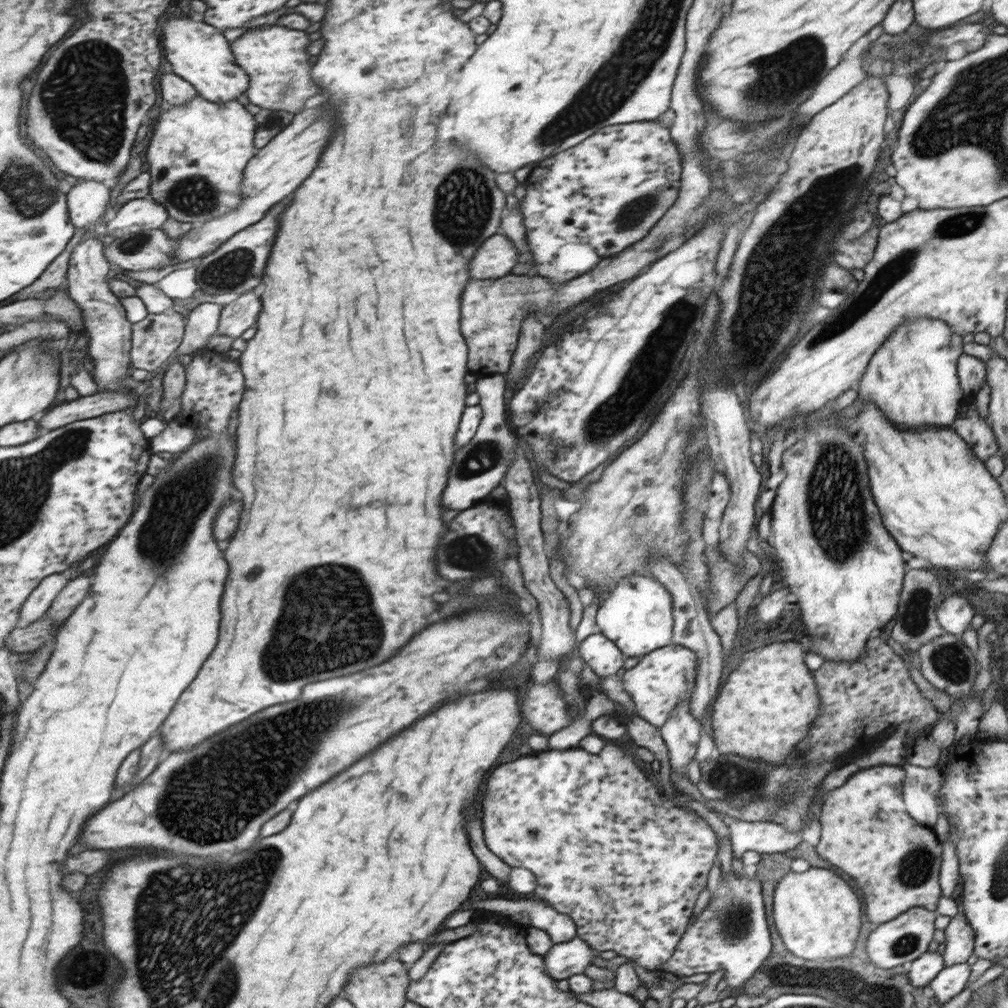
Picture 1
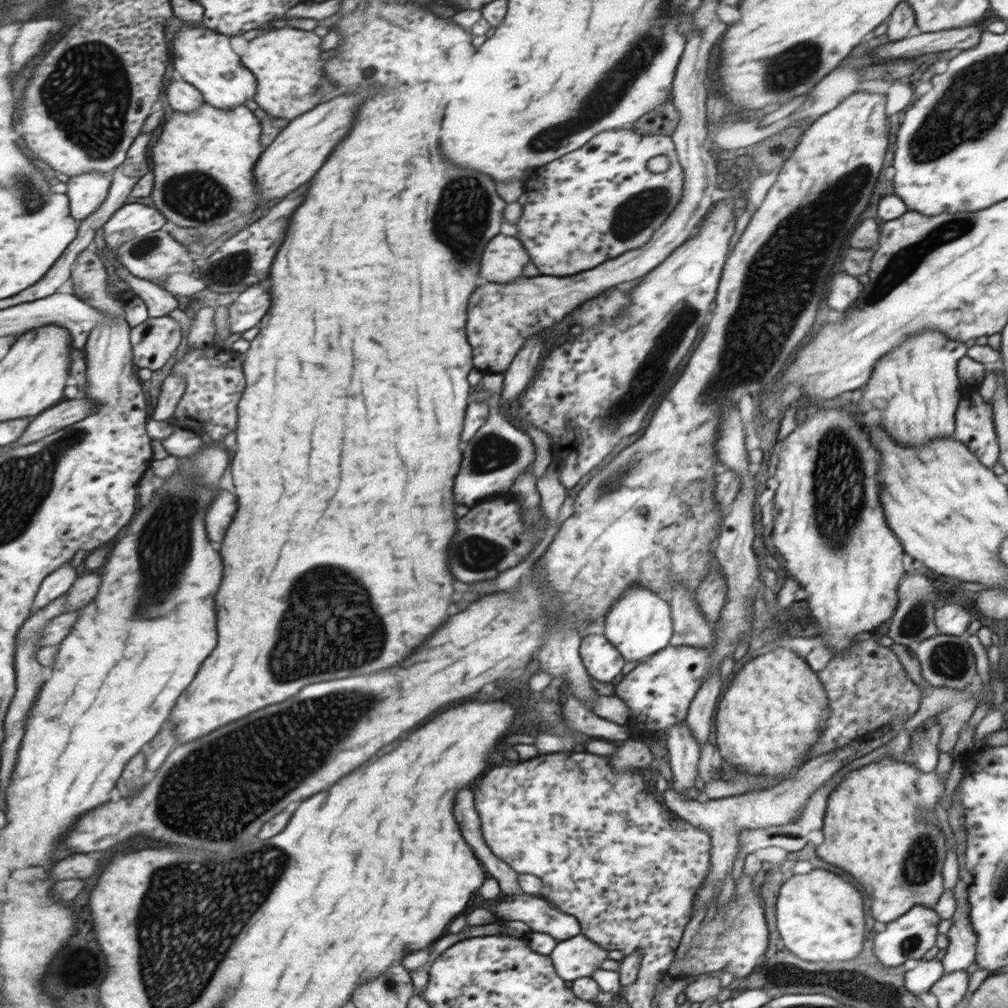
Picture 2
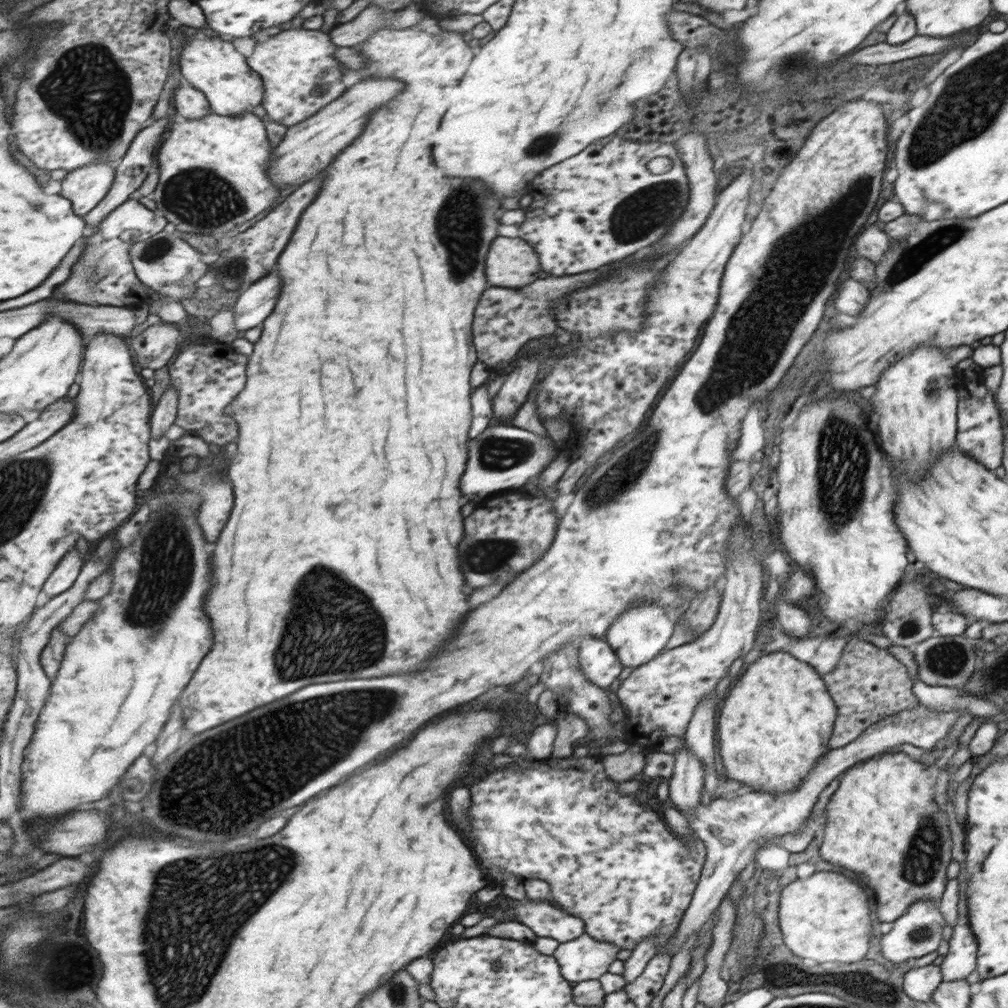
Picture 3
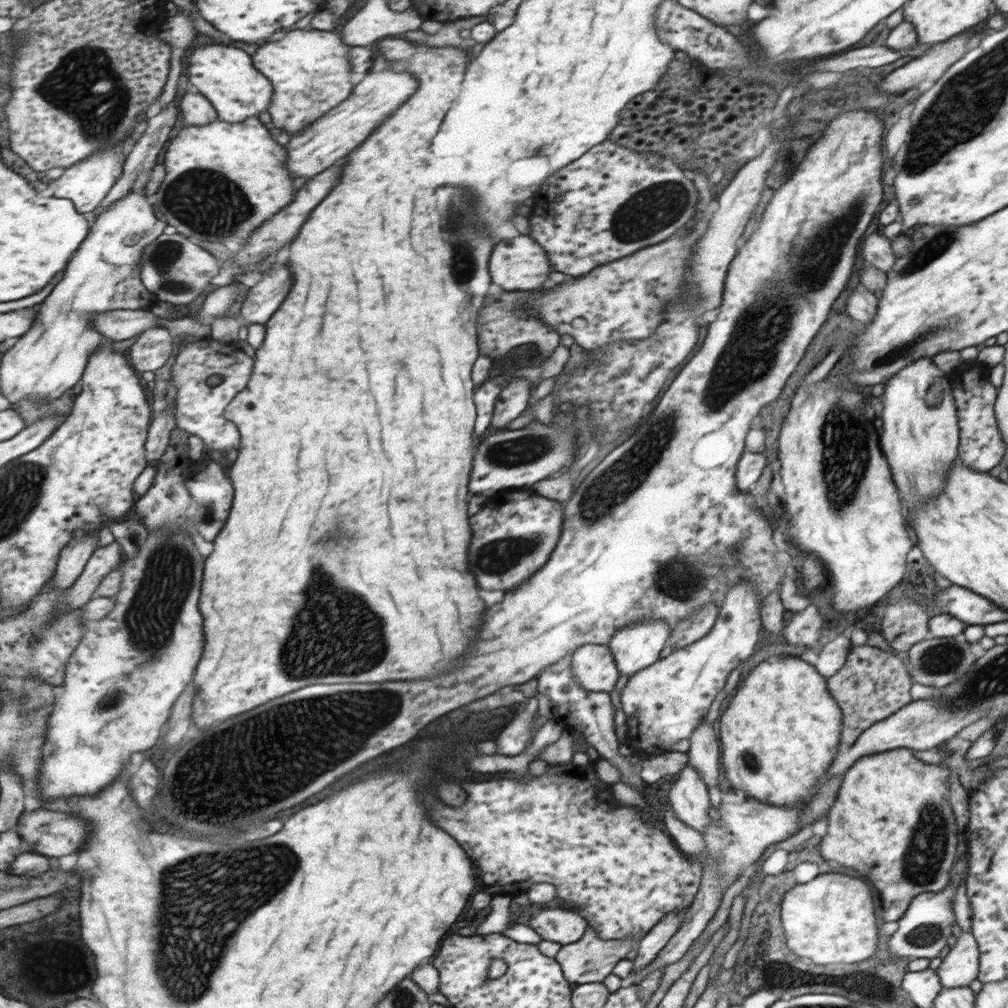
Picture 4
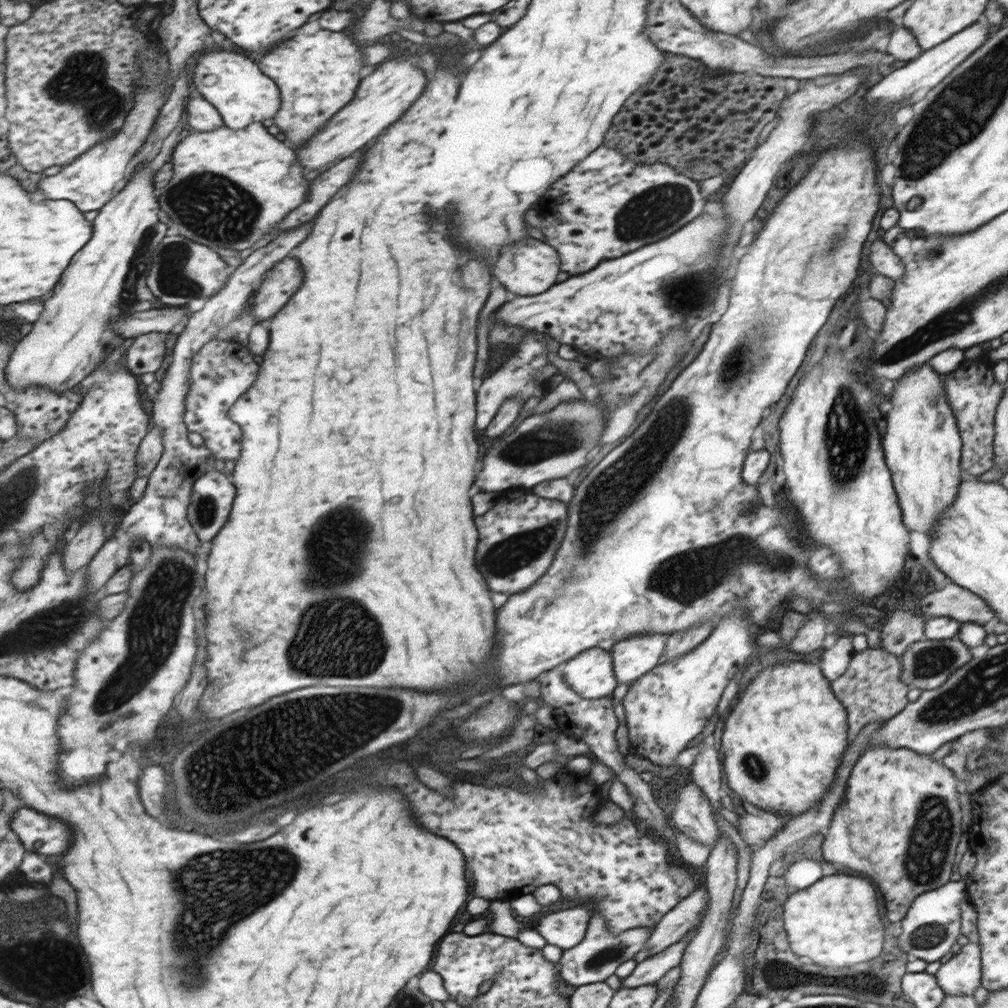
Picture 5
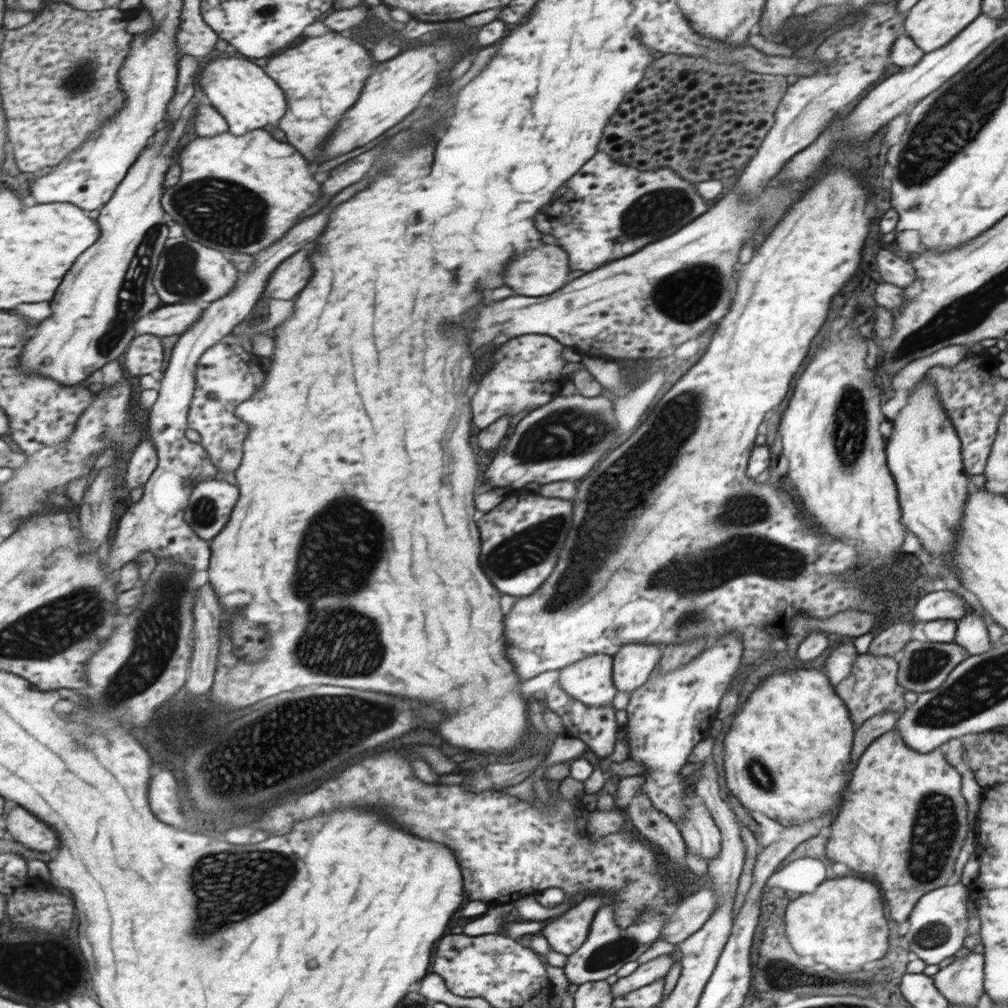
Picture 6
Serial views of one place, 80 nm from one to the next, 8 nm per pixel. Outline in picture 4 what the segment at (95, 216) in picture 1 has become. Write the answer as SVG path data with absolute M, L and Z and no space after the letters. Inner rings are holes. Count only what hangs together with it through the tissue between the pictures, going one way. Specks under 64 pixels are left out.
M137 129L136 133L132 131L132 136L126 142L120 143L119 146L109 148L107 151L95 152L95 155L84 159L74 167L66 168L62 176L53 180L55 184L54 196L75 201L76 208L80 213L96 210L102 204L114 183L122 175L124 161L128 153L134 148L141 133L141 129Z

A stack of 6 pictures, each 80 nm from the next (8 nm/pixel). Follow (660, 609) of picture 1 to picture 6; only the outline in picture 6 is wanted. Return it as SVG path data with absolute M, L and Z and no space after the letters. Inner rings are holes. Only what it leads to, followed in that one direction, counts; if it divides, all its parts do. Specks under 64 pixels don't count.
M628 644L613 657L613 683L620 692L632 693L652 674L662 656L662 645Z

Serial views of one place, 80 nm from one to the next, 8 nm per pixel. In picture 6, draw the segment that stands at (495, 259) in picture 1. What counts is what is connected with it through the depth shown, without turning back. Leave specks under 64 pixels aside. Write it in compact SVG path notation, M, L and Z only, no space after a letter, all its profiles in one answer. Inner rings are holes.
M546 243L542 248L530 250L526 254L518 254L506 268L506 276L504 282L508 288L516 290L522 296L546 296L552 294L556 290L560 290L564 284L568 284L572 278L572 269L568 266L568 253L554 243Z

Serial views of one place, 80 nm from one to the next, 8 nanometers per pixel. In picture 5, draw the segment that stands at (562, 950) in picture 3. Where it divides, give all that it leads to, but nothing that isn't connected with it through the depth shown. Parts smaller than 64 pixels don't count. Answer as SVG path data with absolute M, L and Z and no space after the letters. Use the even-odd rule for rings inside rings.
M602 913L591 915L589 925L580 944L563 951L558 962L560 976L569 984L576 987L605 981L622 962L632 960L640 950L647 948L648 939L652 936L653 927L636 927L613 935L605 923Z

